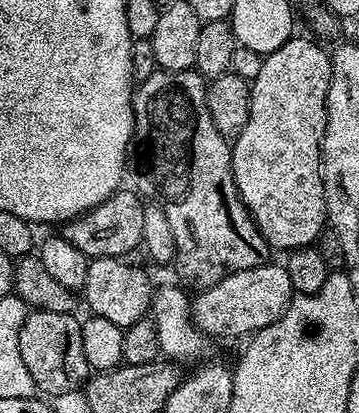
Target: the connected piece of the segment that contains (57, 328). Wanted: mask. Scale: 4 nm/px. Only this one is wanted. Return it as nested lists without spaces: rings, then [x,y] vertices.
[[[31,309],[24,320],[19,338],[21,359],[43,395],[72,392],[91,377],[92,371],[84,356],[82,322],[76,319],[74,314]]]

